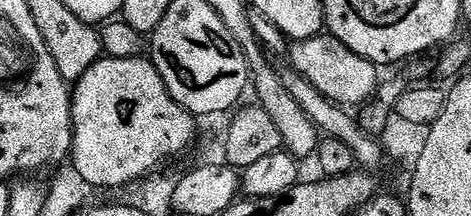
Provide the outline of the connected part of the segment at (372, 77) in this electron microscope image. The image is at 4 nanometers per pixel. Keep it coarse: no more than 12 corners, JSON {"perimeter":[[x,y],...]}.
{"perimeter":[[328,33],[290,42],[287,63],[346,109],[368,103],[377,64]]}

